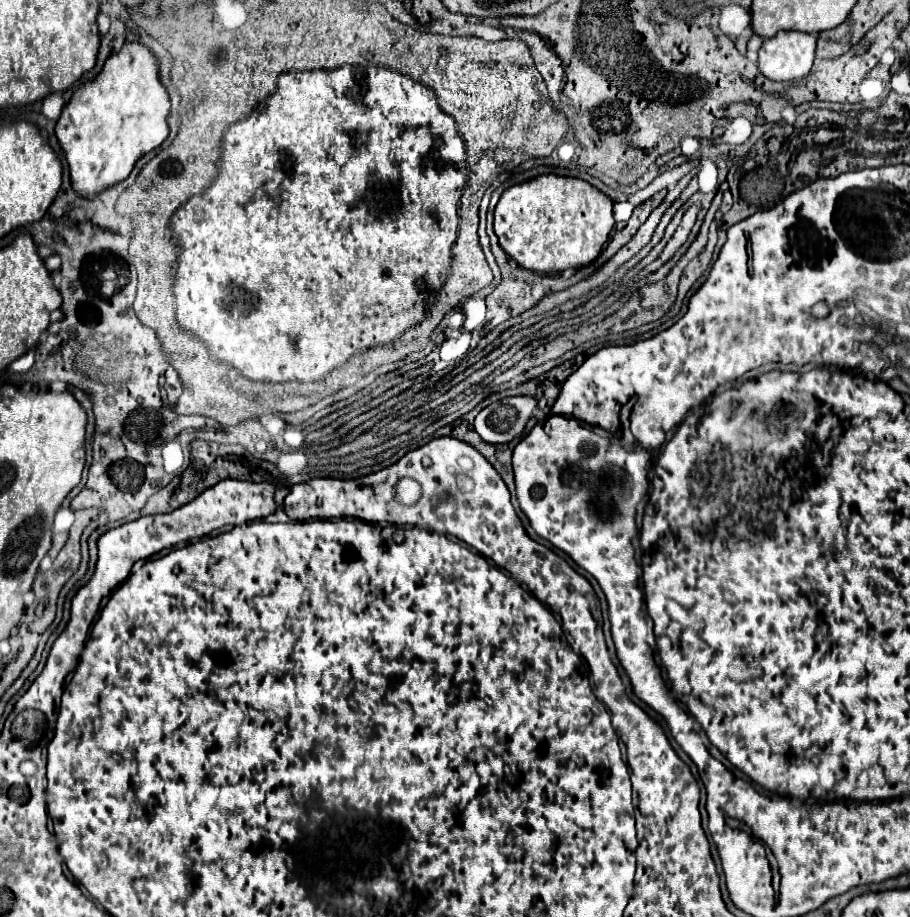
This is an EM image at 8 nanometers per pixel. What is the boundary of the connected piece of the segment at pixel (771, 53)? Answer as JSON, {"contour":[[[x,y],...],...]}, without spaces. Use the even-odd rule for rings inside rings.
{"contour":[[[780,30],[776,36],[766,38],[762,48],[758,50],[758,64],[760,72],[776,82],[786,82],[786,80],[796,80],[808,76],[812,62],[814,62],[814,52],[816,52],[816,36],[806,34],[806,32],[796,32],[796,30]]]}

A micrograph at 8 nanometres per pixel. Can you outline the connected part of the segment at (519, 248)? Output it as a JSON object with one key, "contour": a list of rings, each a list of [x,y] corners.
{"contour":[[[542,174],[522,184],[514,184],[502,192],[494,210],[494,232],[504,252],[510,258],[514,258],[520,266],[540,274],[562,272],[566,268],[586,266],[592,260],[596,260],[614,228],[612,206],[614,202],[604,192],[600,192],[598,188],[580,178]]]}

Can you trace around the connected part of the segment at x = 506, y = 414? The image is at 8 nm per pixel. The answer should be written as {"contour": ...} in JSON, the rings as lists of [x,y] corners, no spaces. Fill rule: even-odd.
{"contour":[[[510,396],[488,404],[474,420],[474,428],[488,444],[506,444],[518,438],[532,412],[538,408],[534,396]]]}

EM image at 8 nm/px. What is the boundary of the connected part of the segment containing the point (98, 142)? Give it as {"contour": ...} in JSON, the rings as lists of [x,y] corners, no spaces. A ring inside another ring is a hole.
{"contour":[[[124,42],[124,46],[106,60],[102,72],[96,78],[84,82],[78,90],[74,90],[70,102],[64,106],[56,122],[56,136],[60,140],[60,146],[64,148],[74,190],[86,198],[92,198],[100,190],[128,178],[136,160],[158,148],[168,138],[168,116],[170,96],[160,80],[158,58],[140,42]]]}

